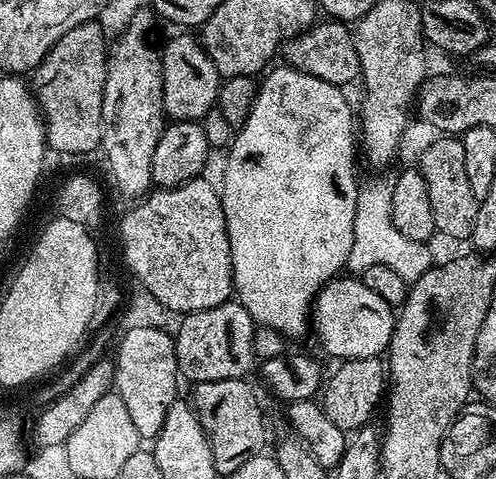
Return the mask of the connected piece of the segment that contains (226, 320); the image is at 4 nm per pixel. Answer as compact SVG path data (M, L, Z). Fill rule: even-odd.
M238 303L218 305L205 311L188 313L182 318L179 330L174 330L177 367L188 382L220 381L221 379L246 378L251 364L256 364L254 333L256 323Z

